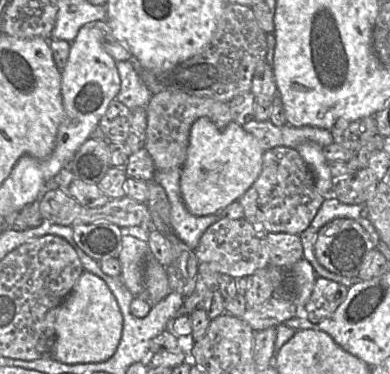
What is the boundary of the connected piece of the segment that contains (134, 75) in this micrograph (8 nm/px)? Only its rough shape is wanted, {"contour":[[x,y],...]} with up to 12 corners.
{"contour":[[117,61],[116,99],[130,110],[146,108],[153,94],[130,61]]}

